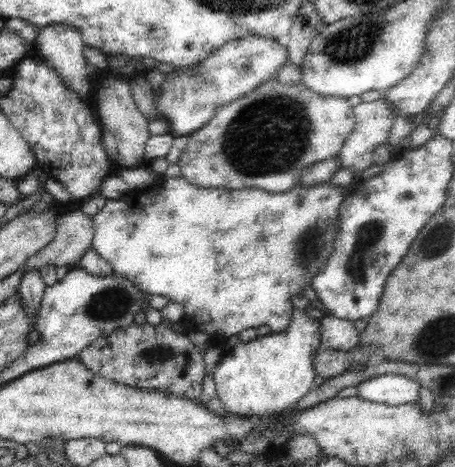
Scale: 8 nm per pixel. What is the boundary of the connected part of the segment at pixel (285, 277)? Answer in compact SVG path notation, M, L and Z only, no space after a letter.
M163 176L150 189L150 199L142 197L134 199L132 203L128 201L118 201L107 199L104 207L92 216L94 220L94 235L91 243L92 248L100 257L104 258L116 274L120 274L130 280L136 287L148 295L165 295L170 302L181 303L184 306L185 317L194 325L194 329L202 331L211 337L212 342L226 344L228 337L236 335L244 329L250 327L258 328L261 325L268 325L270 333L278 333L290 325L293 316L291 297L300 294L312 296L310 281L316 273L320 273L326 267L326 261L334 255L334 241L338 237L338 219L340 219L340 209L342 202L347 198L347 187L334 186L332 183L324 182L314 187L305 187L299 182L288 191L282 193L270 193L258 188L202 188L194 186L184 179L183 176L174 178Z

